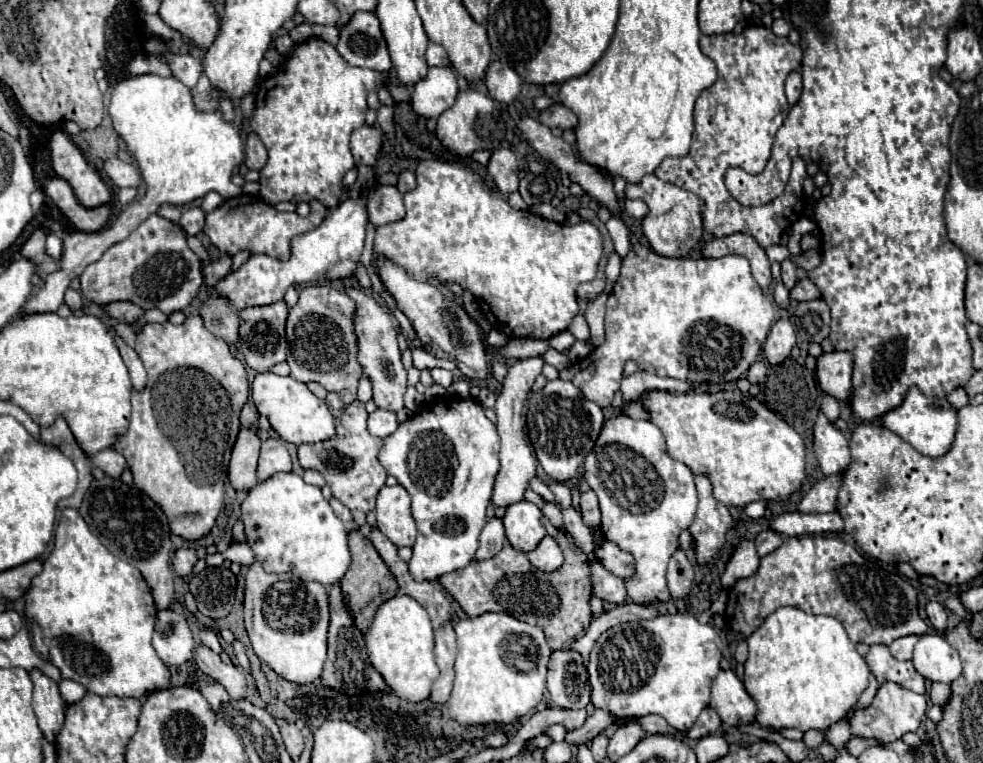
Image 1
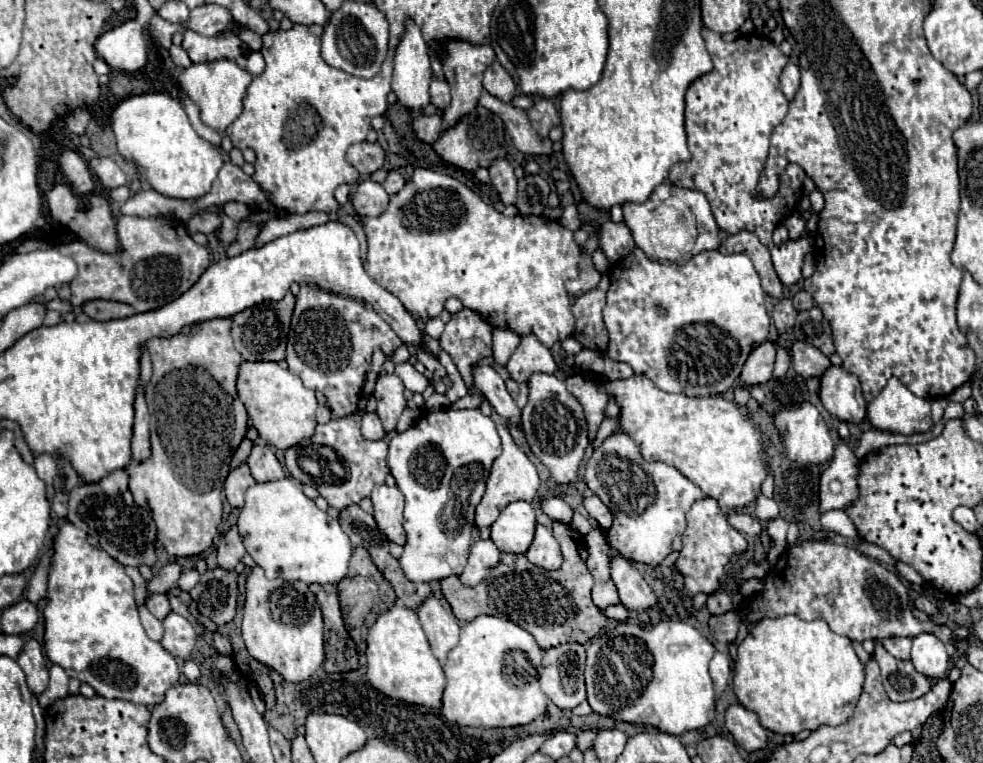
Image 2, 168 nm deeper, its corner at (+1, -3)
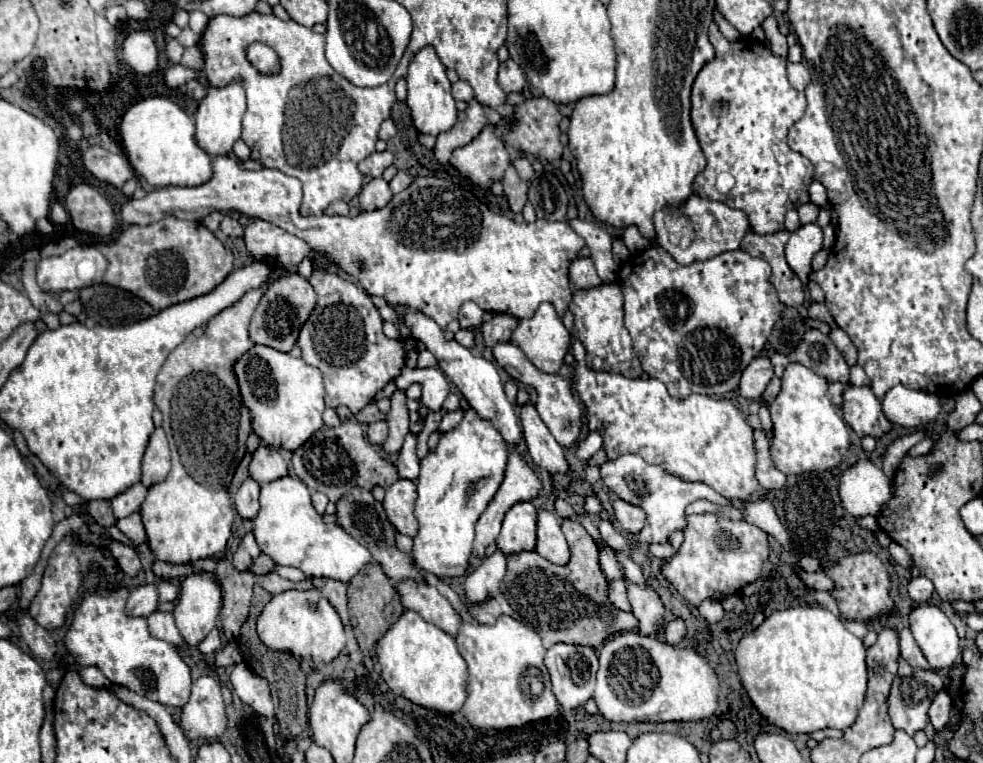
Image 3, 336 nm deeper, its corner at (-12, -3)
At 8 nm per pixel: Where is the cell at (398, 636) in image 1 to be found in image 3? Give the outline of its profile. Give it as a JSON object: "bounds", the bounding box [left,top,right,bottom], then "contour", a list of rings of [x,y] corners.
{"bounds":[376,610,468,714],"contour":[[[408,610],[382,636],[376,646],[376,654],[382,666],[382,678],[394,694],[404,696],[422,708],[438,710],[444,714],[460,712],[466,700],[468,668],[456,648],[456,640],[450,634]]]}

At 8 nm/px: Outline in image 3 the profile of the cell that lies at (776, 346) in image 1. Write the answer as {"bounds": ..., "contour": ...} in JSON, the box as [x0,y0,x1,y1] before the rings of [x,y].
{"bounds":[738,358,774,400],"contour":[[[754,358],[746,372],[742,372],[742,378],[740,378],[740,384],[738,384],[738,390],[740,390],[740,396],[746,398],[746,400],[760,400],[762,392],[766,390],[770,378],[774,376],[772,372],[772,364],[768,358]]]}

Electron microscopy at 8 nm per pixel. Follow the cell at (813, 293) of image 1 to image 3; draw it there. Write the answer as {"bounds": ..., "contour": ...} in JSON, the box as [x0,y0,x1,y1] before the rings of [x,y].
{"bounds":[808,302,834,324],"contour":[[[814,302],[814,304],[810,306],[808,316],[810,316],[812,320],[822,320],[822,322],[828,322],[828,324],[834,322],[832,316],[830,316],[830,312],[828,312],[828,308],[826,308],[826,304],[818,304],[818,302]]]}

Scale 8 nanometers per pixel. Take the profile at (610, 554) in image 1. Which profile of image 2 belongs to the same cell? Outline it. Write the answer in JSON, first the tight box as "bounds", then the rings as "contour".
{"bounds":[611,554,655,610],"contour":[[[621,554],[611,556],[611,578],[617,586],[621,604],[629,610],[645,610],[655,604],[655,596],[645,578]]]}

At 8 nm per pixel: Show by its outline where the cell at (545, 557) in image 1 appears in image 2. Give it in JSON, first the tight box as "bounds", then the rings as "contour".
{"bounds":[525,524,563,570],"contour":[[[537,524],[535,540],[529,546],[525,556],[531,564],[537,564],[539,568],[545,568],[545,570],[557,570],[563,562],[561,550],[559,550],[559,544],[557,544],[555,536],[541,524]]]}

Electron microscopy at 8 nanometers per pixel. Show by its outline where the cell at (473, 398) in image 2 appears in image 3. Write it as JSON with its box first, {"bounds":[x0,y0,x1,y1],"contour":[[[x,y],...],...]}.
{"bounds":[438,410,464,434],"contour":[[[456,410],[456,412],[448,412],[448,414],[444,414],[444,418],[442,418],[440,426],[438,426],[438,432],[440,432],[440,434],[444,434],[444,432],[448,432],[448,430],[456,428],[456,426],[460,424],[462,416],[464,416],[464,410]]]}

